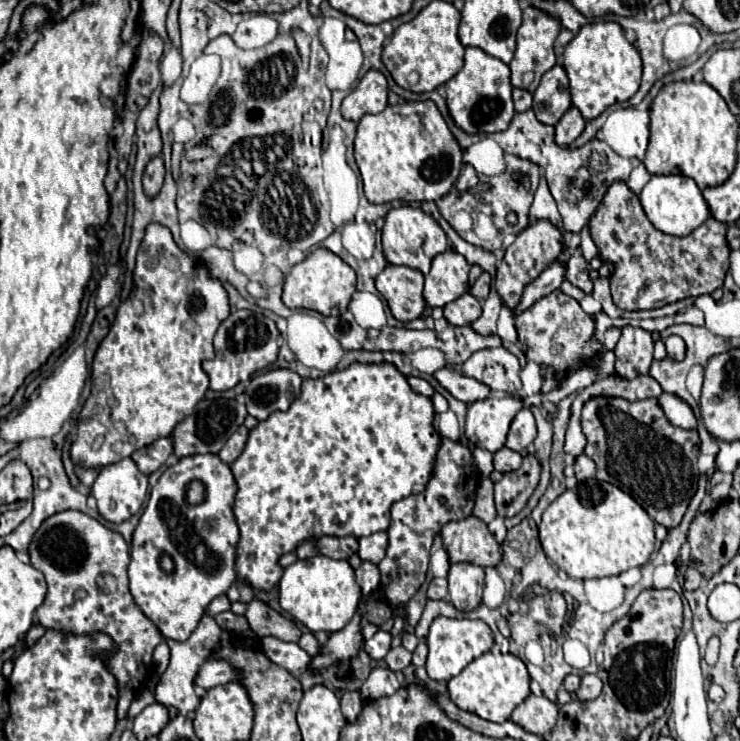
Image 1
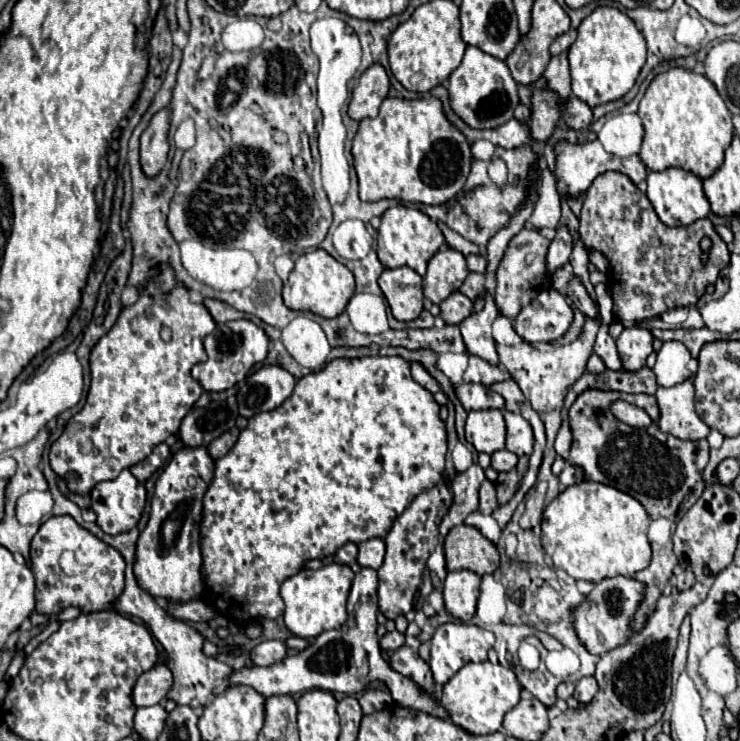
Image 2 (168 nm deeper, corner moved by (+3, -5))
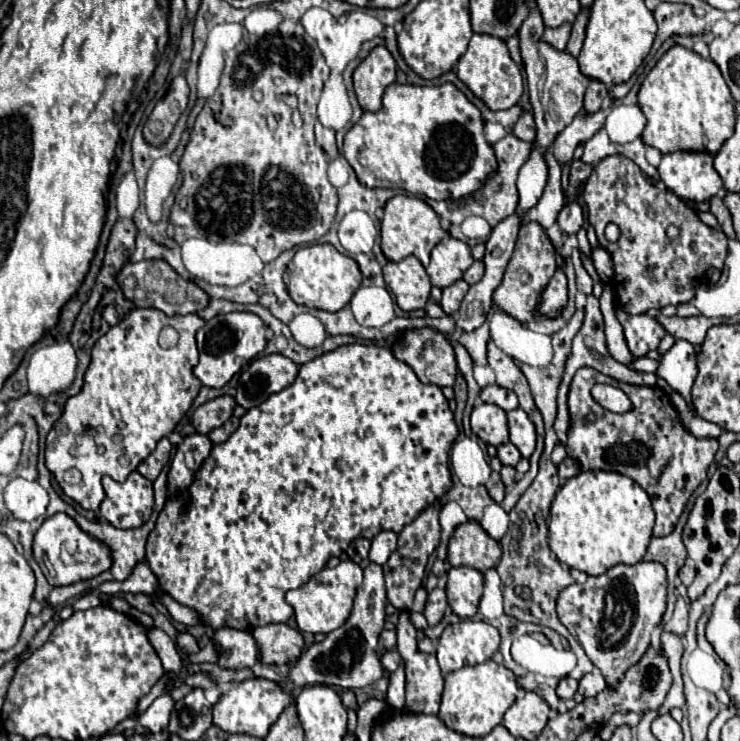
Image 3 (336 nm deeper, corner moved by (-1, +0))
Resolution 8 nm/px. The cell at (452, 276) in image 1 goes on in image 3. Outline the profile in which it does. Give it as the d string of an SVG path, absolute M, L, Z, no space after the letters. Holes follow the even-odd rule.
M446 237L432 249L432 259L430 265L426 267L426 273L434 287L446 289L458 279L462 279L464 271L472 263L474 259L470 255L470 247L464 241Z

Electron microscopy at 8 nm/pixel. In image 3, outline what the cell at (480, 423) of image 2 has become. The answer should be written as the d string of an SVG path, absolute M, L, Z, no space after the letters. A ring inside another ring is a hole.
M478 403L472 411L470 423L472 423L472 431L486 445L498 447L502 443L508 443L508 425L506 425L504 409L488 403Z

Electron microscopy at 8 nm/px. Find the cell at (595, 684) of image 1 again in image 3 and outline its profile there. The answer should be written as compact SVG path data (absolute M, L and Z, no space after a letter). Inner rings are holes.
M586 673L586 675L580 679L578 693L584 695L584 697L594 697L594 695L598 695L600 691L604 691L604 687L606 687L606 679L604 679L600 673Z

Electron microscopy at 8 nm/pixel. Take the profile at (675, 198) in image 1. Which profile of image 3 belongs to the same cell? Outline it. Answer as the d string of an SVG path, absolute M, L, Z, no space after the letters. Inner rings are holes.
M676 151L662 155L658 173L664 185L688 203L706 203L722 189L708 153Z

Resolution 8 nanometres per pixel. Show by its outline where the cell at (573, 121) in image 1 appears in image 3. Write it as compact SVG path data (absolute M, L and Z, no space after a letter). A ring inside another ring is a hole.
M592 81L586 89L586 95L584 95L584 109L588 113L596 113L602 109L604 105L604 99L608 95L608 87L604 87L604 83L596 83Z

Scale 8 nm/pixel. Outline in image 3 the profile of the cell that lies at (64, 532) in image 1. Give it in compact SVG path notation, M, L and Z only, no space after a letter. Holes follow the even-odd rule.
M56 513L42 523L42 527L34 535L32 549L34 549L36 563L40 565L44 577L48 579L48 583L52 587L62 587L62 585L72 585L78 581L92 579L112 567L110 549L102 541L98 541L92 535L88 535L86 531L82 531L78 527L78 523L70 515L64 515L64 513ZM60 549L66 549L70 553L69 561L61 560Z

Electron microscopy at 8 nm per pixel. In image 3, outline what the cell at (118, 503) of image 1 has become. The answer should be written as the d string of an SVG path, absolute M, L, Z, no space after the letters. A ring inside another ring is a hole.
M132 471L124 483L110 477L104 477L102 483L106 497L100 503L100 515L110 525L116 529L132 529L150 519L154 507L152 481L142 477L138 471Z

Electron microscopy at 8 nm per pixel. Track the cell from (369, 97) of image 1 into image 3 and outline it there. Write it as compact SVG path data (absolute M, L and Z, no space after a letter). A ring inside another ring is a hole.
M374 47L354 71L354 91L364 111L380 111L382 95L396 79L396 63L386 47Z

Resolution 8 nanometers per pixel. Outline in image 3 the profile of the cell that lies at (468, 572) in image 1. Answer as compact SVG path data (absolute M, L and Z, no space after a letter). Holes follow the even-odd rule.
M452 567L448 571L448 603L452 611L462 617L470 619L478 611L478 601L482 597L484 575L472 567Z

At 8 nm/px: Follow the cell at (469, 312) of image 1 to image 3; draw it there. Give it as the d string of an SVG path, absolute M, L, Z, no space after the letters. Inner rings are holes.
M460 279L460 281L456 281L454 285L450 285L450 287L446 287L446 289L442 291L440 307L444 309L446 315L454 315L454 313L460 309L460 303L462 303L468 287L470 287L470 285Z

